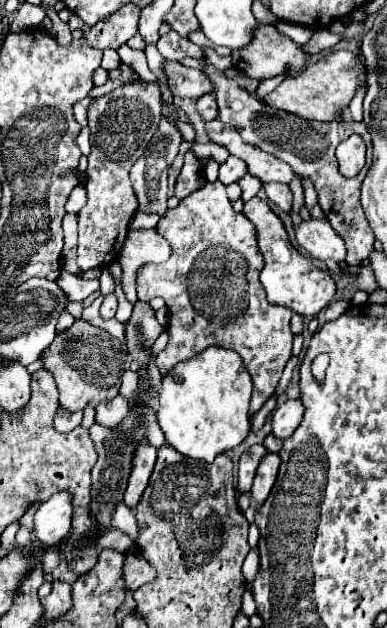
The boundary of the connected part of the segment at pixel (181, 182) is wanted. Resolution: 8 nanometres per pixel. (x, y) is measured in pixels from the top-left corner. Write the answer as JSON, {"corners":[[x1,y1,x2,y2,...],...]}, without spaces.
{"corners":[[192,150,186,152,184,156,184,166,182,166,182,172,176,180,176,188,174,188,174,196,178,200,186,198,190,192,194,192,194,188,200,188,202,184,206,182,206,176,204,176,204,166,198,162,196,154]]}

